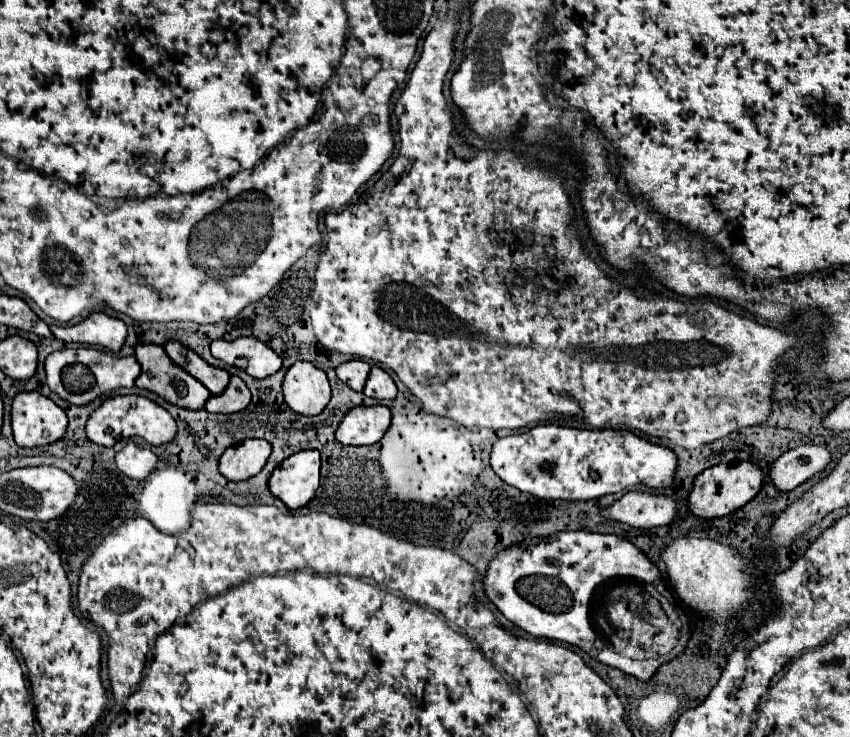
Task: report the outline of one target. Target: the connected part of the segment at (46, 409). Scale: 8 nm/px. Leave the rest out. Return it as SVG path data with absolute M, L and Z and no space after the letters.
M22 391L12 401L12 431L20 447L50 445L66 433L68 417L38 391Z

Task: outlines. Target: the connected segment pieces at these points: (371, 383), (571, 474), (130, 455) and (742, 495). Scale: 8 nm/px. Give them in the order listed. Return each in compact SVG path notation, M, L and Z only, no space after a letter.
M374 365L370 369L368 381L366 381L362 393L368 397L376 397L376 399L394 399L396 397L396 385L394 385L392 377L382 367Z
M548 423L536 425L526 433L502 437L492 449L490 463L502 481L540 499L586 501L638 483L652 489L670 487L678 457L670 447L650 443L632 431L574 429Z
M130 441L120 453L116 453L118 469L136 481L146 479L148 473L156 469L156 463L158 463L158 457L150 449L144 449L134 441Z
M744 461L744 463L736 463L736 465L714 465L704 469L696 479L694 479L694 487L688 495L688 509L692 515L700 517L700 519L716 519L716 517L724 517L734 513L736 509L740 509L742 505L746 505L762 487L762 471L758 465Z

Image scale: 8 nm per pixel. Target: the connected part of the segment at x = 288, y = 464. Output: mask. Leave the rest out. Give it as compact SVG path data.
M306 449L284 459L284 463L274 469L268 487L272 495L276 495L290 511L294 511L314 499L318 483L320 453Z

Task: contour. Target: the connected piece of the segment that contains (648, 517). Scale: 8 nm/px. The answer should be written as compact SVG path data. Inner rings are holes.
M628 491L618 501L602 509L602 517L626 523L636 529L652 529L674 521L676 503L666 495Z

